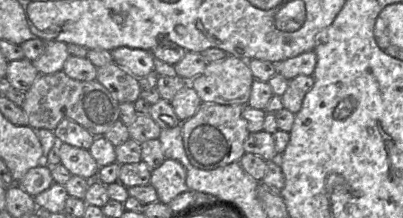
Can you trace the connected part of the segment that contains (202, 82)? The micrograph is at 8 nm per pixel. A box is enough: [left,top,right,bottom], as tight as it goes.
[190,55,254,105]

